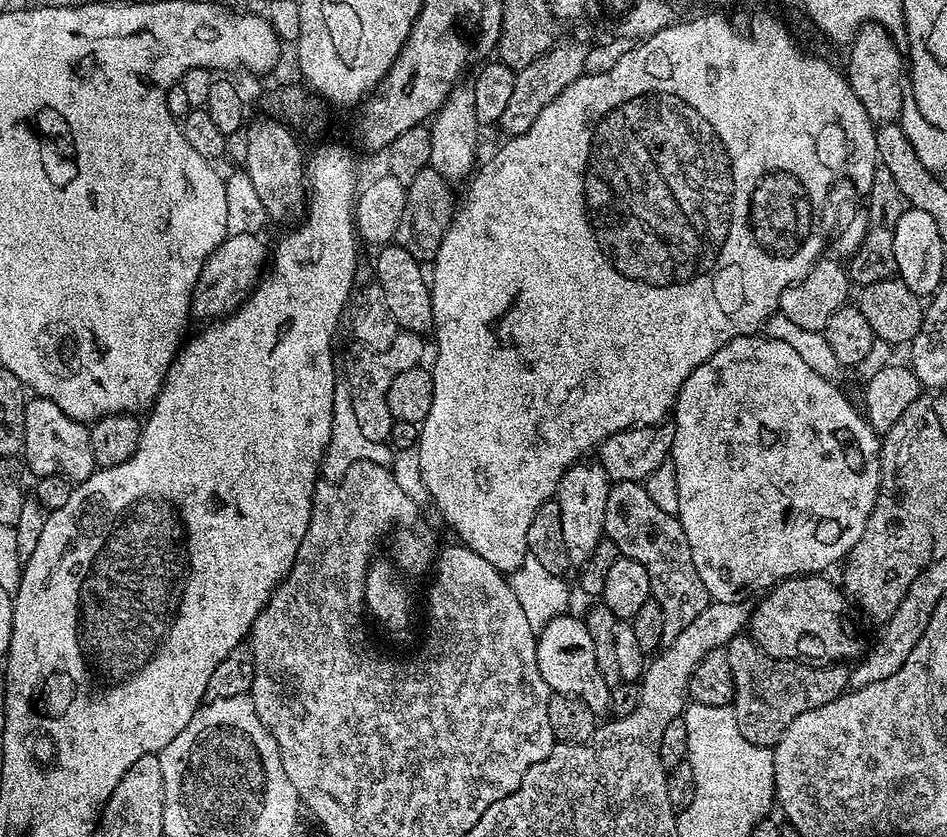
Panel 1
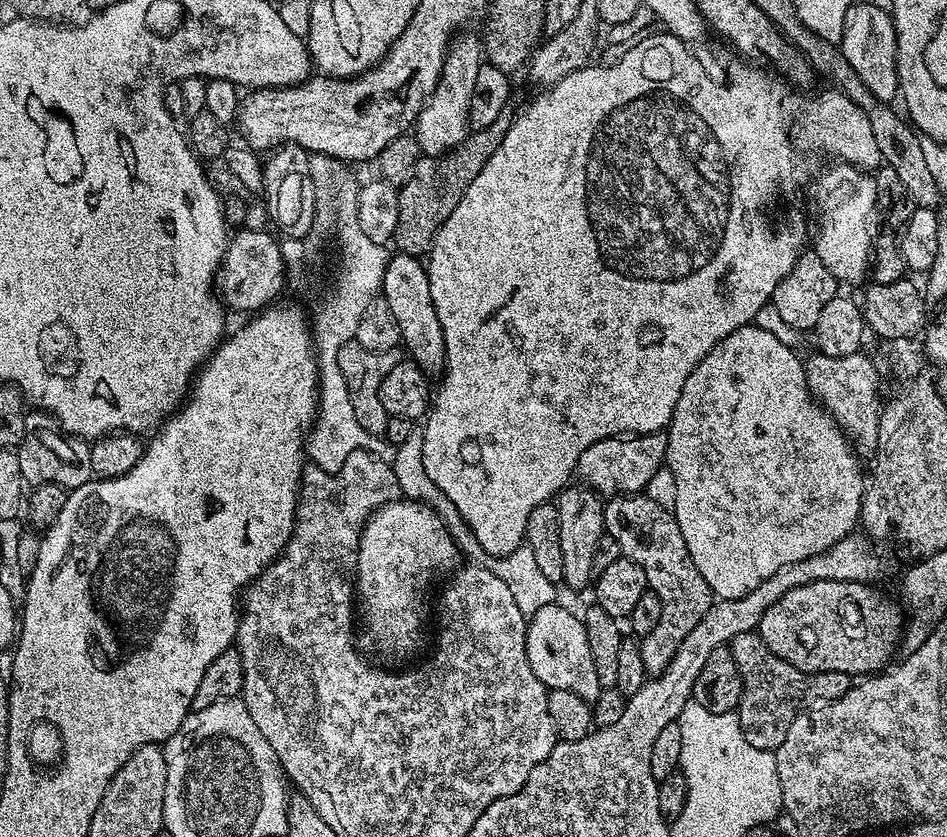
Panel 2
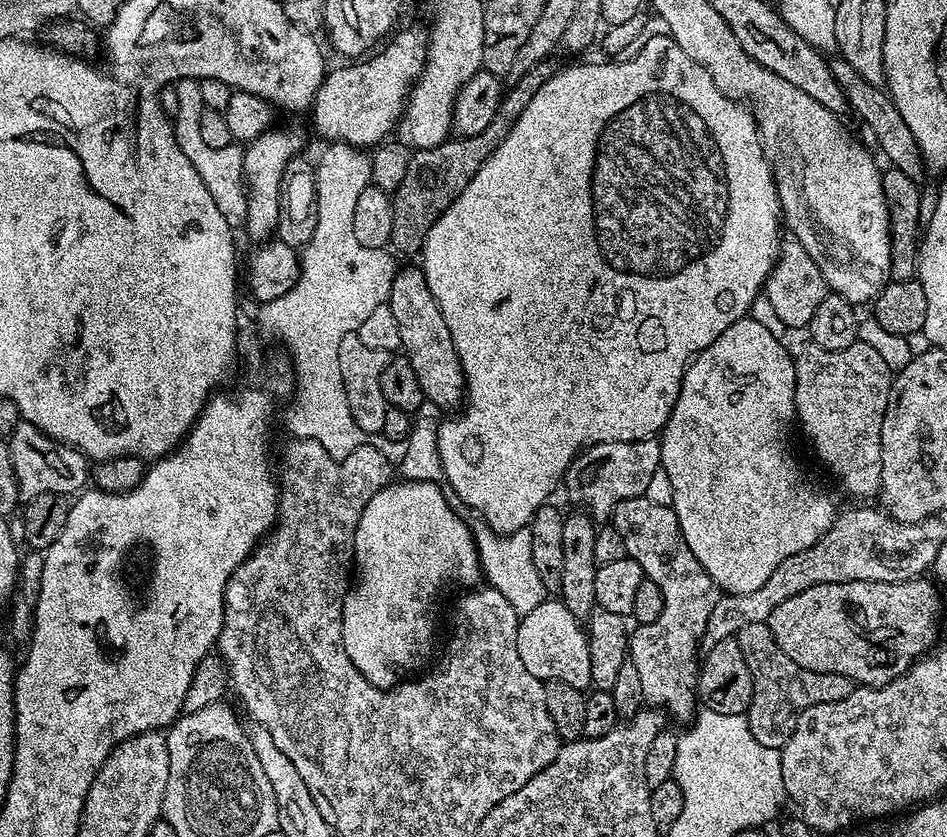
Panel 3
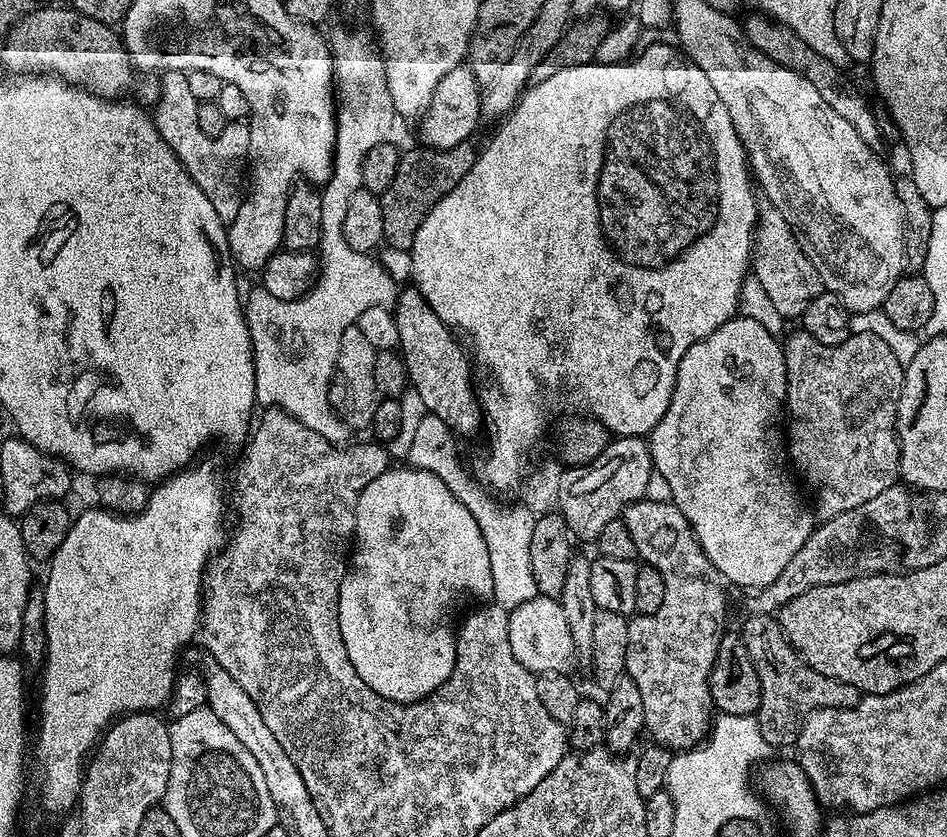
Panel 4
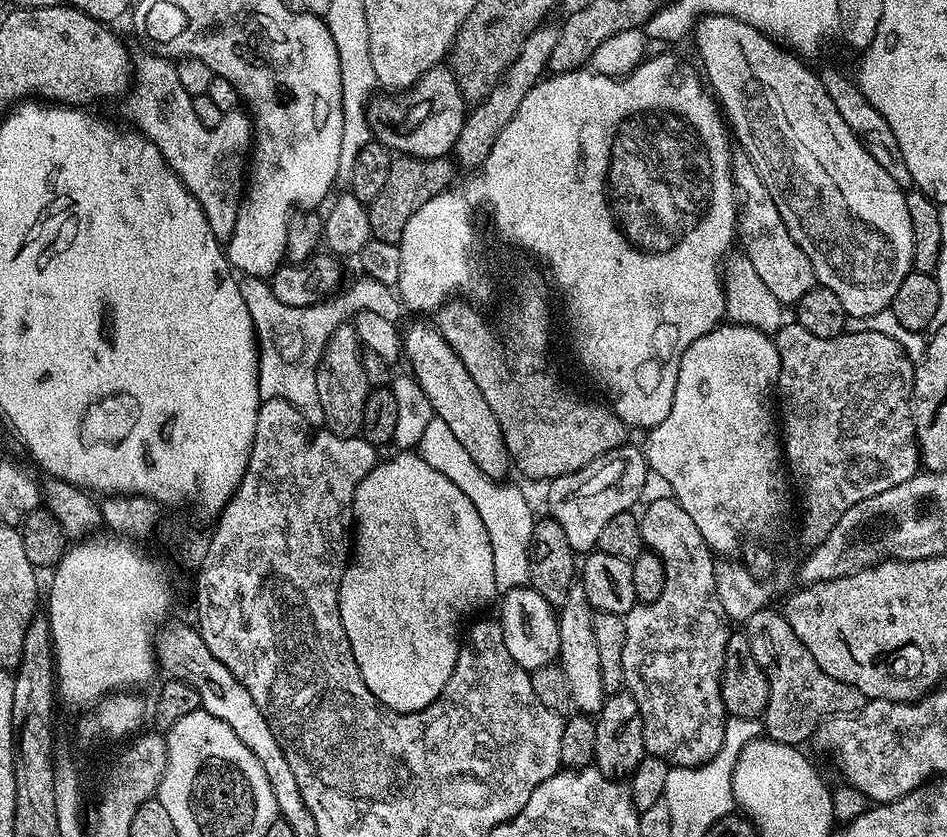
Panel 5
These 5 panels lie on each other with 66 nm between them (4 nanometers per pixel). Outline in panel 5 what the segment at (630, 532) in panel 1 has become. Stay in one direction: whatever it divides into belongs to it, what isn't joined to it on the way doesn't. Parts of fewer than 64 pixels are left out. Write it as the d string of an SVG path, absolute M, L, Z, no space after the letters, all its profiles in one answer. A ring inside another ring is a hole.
M675 498L645 503L642 509L644 513L639 513L638 519L644 546L662 558L666 566L666 586L654 602L637 603L636 607L623 615L626 626L626 646L622 649L624 683L638 702L638 710L642 714L645 753L662 758L670 766L693 768L710 762L710 758L714 758L714 754L718 754L722 748L726 713L720 679L730 635L730 621L716 593L717 561L698 526L694 526L690 514L682 510Z

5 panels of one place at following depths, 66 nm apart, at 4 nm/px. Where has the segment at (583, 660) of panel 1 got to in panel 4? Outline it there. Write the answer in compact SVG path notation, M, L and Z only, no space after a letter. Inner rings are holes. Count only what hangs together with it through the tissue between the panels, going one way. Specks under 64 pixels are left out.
M536 595L530 602L522 602L522 606L511 609L508 614L510 622L510 650L514 650L514 658L526 666L534 674L541 672L568 672L572 659L578 653L574 646L574 638L570 638L570 626L566 623L559 599L555 596Z

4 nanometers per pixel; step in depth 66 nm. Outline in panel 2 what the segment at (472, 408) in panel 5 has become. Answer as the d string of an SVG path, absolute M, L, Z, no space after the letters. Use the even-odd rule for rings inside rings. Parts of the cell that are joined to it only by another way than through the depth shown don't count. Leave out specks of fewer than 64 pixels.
M405 252L389 255L382 295L386 306L390 306L398 321L400 338L406 352L408 347L407 355L428 377L439 377L444 370L446 338L442 334L442 322L438 322L438 314L434 310L434 298L430 298L428 269L421 257Z

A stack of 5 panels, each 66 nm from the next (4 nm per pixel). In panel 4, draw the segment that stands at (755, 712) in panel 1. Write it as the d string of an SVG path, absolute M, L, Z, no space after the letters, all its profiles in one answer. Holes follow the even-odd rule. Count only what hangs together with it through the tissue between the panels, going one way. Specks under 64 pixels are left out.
M752 614L744 624L742 639L758 670L760 683L760 705L756 711L756 721L762 730L762 738L771 744L773 749L791 749L800 736L806 718L812 712L823 708L853 708L861 693L850 682L838 682L838 678L826 678L818 674L804 661L803 656L792 647L780 629L779 619L772 614Z

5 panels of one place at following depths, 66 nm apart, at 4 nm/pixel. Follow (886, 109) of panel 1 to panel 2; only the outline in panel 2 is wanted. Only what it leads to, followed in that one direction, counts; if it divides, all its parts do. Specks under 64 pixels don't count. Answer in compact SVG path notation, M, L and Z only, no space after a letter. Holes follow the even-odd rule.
M871 2L853 3L844 19L839 45L842 54L846 54L846 62L854 66L854 74L862 78L862 86L866 86L866 90L870 90L874 98L885 102L897 99L900 79L896 69L896 27L888 8L879 8Z

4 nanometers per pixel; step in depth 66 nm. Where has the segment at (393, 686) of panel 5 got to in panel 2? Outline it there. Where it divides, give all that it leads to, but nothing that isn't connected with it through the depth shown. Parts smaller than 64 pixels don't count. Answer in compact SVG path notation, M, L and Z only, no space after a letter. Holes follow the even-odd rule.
M397 498L380 507L366 522L360 535L356 563L358 628L364 631L364 637L358 640L361 649L369 648L384 656L404 656L419 646L420 631L424 628L424 591L431 586L435 576L447 577L457 567L456 559L460 556L443 518L436 512L439 511L431 504Z

